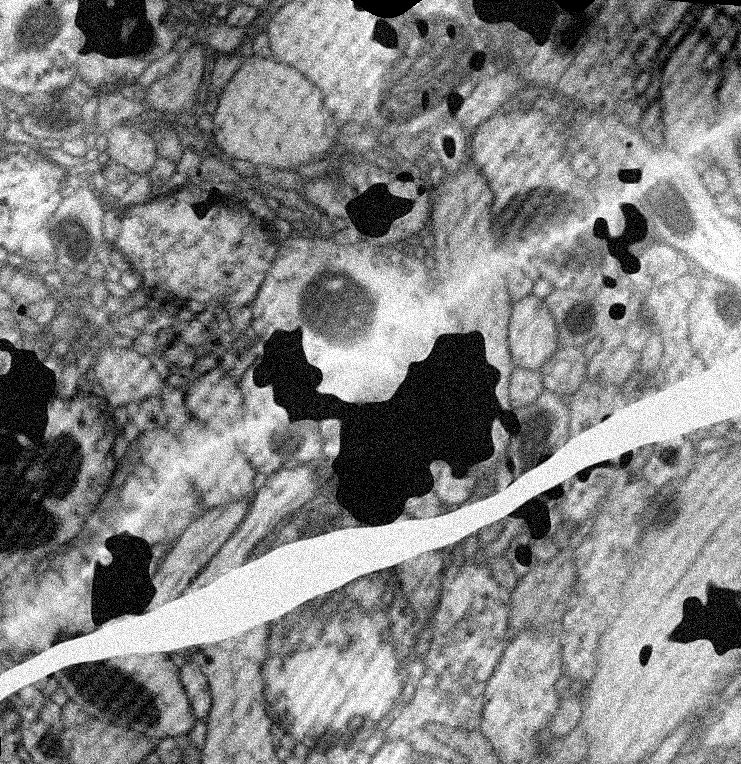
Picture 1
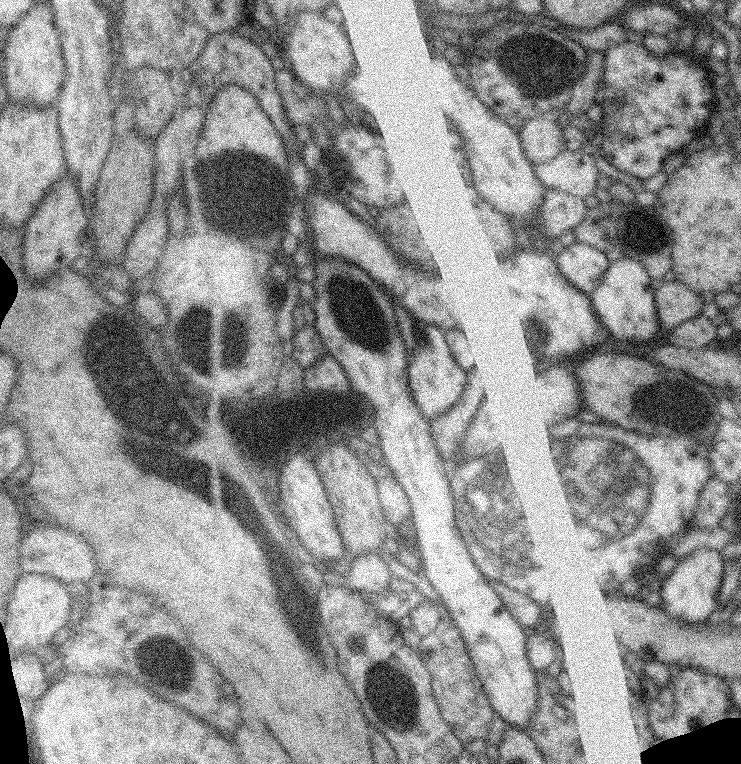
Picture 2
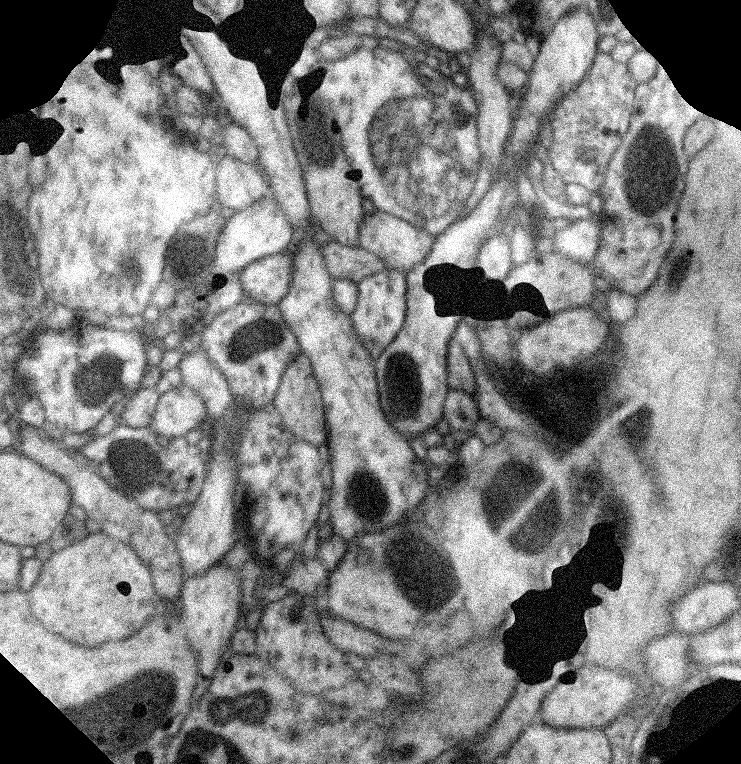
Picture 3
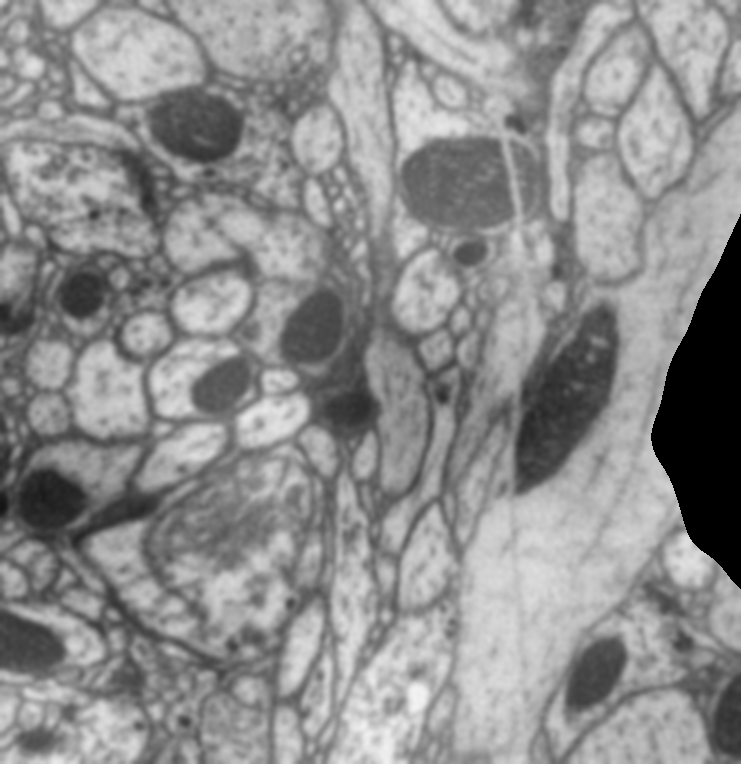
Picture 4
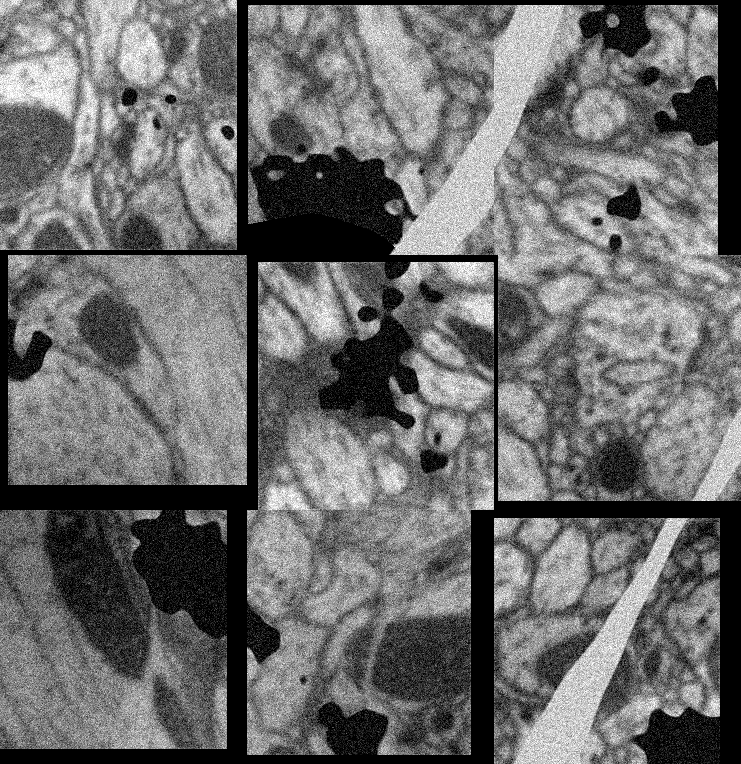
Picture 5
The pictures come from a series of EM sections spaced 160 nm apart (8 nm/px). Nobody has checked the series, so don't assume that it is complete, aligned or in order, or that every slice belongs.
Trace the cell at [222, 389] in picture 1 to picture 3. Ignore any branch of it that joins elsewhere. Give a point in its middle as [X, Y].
[269, 279]

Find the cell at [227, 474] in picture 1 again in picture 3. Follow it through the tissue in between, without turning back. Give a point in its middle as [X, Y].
[263, 228]

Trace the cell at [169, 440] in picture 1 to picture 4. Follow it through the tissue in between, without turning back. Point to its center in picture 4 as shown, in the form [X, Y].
[47, 413]

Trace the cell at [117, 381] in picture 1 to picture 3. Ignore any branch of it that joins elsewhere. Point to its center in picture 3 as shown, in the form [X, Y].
[240, 184]

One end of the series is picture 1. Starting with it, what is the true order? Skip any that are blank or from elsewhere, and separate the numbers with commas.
1, 4, 5, 2, 3

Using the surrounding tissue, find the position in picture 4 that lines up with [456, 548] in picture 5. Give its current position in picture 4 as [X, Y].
[452, 75]

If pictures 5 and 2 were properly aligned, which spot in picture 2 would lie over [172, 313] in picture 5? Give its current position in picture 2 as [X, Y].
[241, 665]

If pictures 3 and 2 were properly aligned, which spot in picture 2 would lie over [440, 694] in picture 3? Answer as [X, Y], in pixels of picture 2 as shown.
[146, 132]

